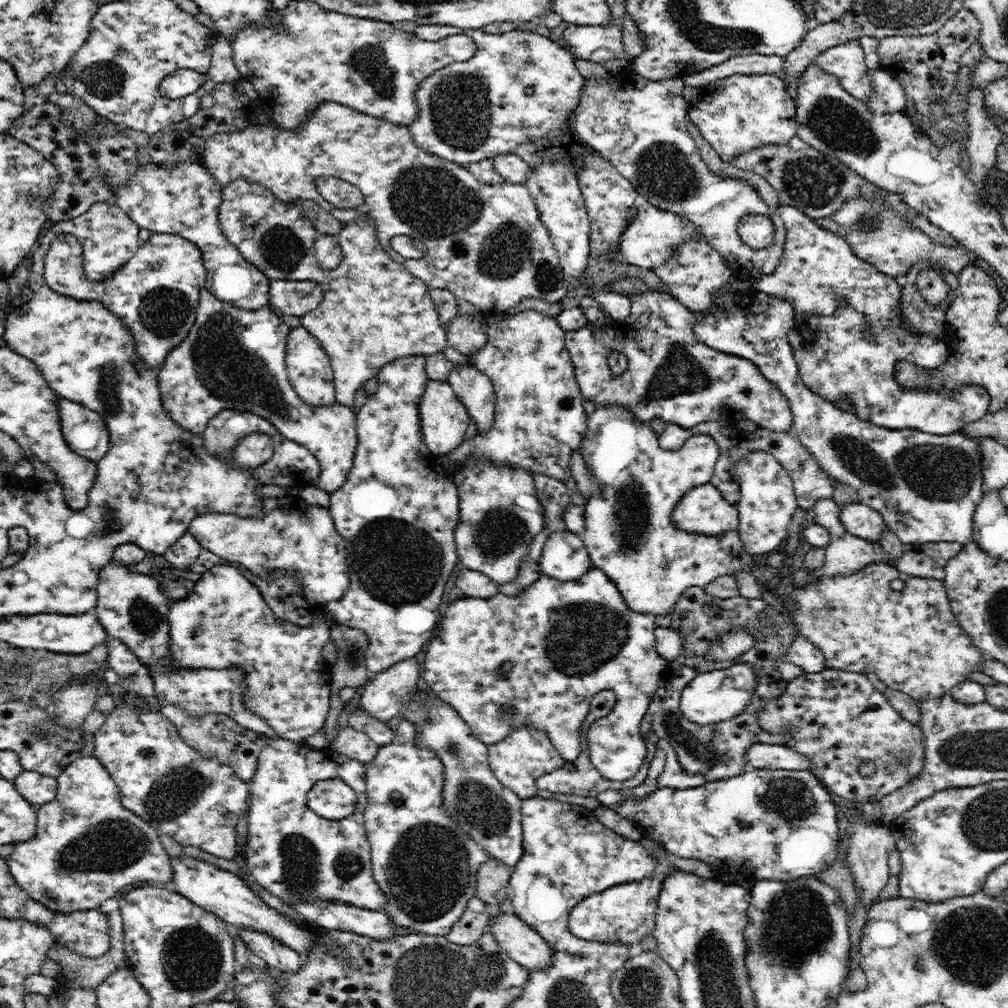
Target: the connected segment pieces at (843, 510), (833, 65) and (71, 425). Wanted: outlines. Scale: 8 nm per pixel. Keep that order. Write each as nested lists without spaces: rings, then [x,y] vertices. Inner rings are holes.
[[[862,502],[848,503],[839,508],[842,526],[856,537],[868,541],[880,542],[881,532],[888,527],[883,516],[874,508]]]
[[[859,39],[847,40],[835,48],[825,50],[812,63],[836,75],[842,88],[857,100],[866,103],[874,95],[874,89],[870,88],[870,70],[866,66]]]
[[[58,397],[57,413],[66,444],[78,456],[98,462],[110,448],[106,419],[78,401]]]

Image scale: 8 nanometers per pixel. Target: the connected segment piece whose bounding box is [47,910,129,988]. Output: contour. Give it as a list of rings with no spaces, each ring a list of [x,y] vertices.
[[[120,910],[110,912],[107,914],[107,918],[109,918],[111,943],[108,952],[98,958],[84,961],[79,954],[68,950],[61,944],[55,943],[50,946],[47,956],[61,966],[61,973],[57,981],[70,981],[72,987],[78,985],[84,988],[96,988],[110,974],[114,974],[118,968],[129,967]]]

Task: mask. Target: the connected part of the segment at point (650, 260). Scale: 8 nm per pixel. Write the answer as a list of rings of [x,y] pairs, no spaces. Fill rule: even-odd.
[[[638,196],[635,206],[638,207],[636,218],[621,234],[618,248],[626,263],[653,270],[671,257],[671,250],[674,247],[702,235],[697,232],[690,220],[650,204],[646,197]]]

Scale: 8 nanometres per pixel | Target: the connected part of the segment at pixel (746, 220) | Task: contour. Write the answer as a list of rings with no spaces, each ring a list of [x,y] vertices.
[[[747,214],[737,224],[740,239],[748,246],[759,249],[774,242],[775,230],[772,221],[763,214]]]

